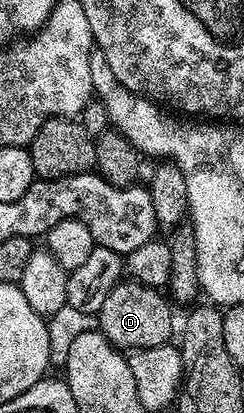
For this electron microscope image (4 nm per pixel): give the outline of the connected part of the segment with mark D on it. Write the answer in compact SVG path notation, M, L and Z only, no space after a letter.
M120 281L113 289L109 289L109 297L105 297L105 305L101 305L97 316L97 327L113 346L120 349L156 347L157 345L168 342L172 338L170 306L172 307L172 304L162 290L156 289L149 284Z

